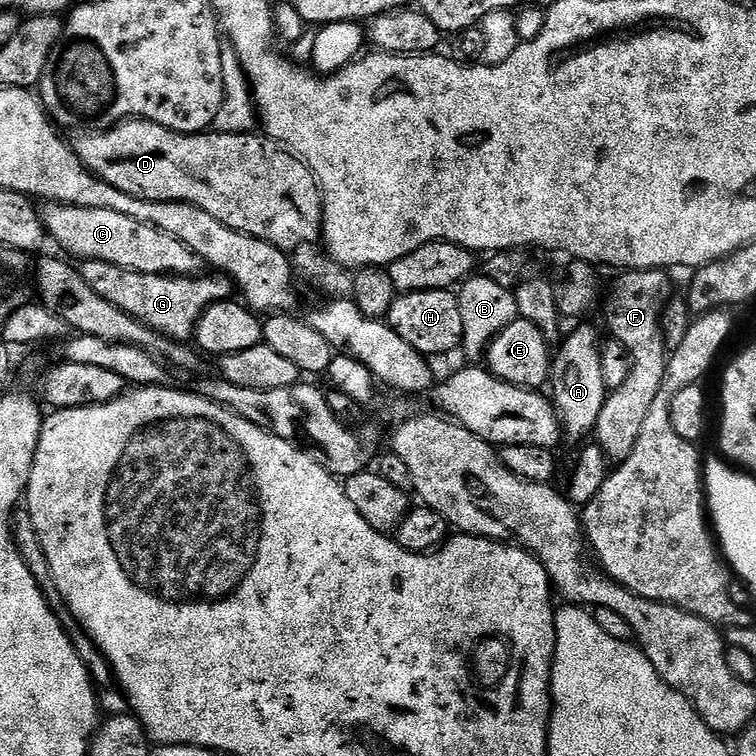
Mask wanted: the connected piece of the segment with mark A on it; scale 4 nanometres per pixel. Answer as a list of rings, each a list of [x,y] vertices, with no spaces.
[[[580,322],[576,325],[577,328],[572,333],[565,335],[563,339],[559,341],[558,346],[555,349],[552,357],[552,375],[550,377],[550,399],[552,405],[556,407],[556,413],[560,418],[560,427],[563,428],[563,435],[569,440],[583,441],[584,435],[591,433],[596,427],[598,422],[598,414],[602,414],[602,406],[606,402],[608,397],[609,388],[606,386],[606,382],[602,378],[602,354],[600,349],[602,347],[602,335],[592,324],[582,324],[586,322]]]

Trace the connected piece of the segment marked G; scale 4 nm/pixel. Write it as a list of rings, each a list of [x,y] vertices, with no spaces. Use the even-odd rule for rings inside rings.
[[[85,260],[79,265],[79,270],[82,278],[86,278],[86,286],[90,286],[94,294],[106,298],[106,302],[118,306],[118,310],[150,326],[150,330],[162,334],[167,340],[191,341],[204,311],[214,306],[214,302],[231,300],[234,296],[232,281],[223,274],[159,276],[126,270],[101,260]]]

